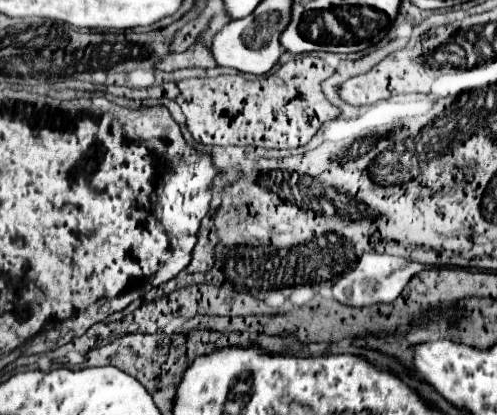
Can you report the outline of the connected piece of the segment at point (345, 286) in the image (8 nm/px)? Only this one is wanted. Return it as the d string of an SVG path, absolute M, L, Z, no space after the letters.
M365 253L357 261L357 267L335 283L333 295L335 295L335 299L339 303L353 305L353 307L363 307L363 305L373 305L373 303L391 303L401 295L401 291L413 279L413 275L417 275L417 273L421 273L425 269L429 269L429 267L421 265L417 261L403 259L403 257Z

